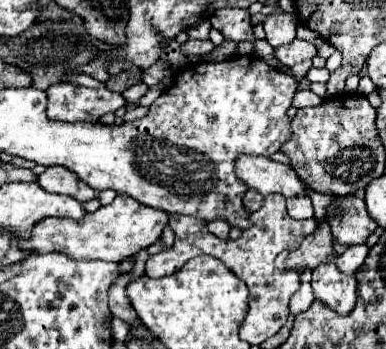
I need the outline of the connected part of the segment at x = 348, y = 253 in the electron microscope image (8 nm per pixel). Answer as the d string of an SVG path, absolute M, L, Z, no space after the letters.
M367 244L349 246L341 256L337 256L335 264L337 264L337 268L339 268L341 272L345 272L345 274L351 276L351 274L355 274L357 268L365 262L367 254L369 254L369 246L367 246Z

